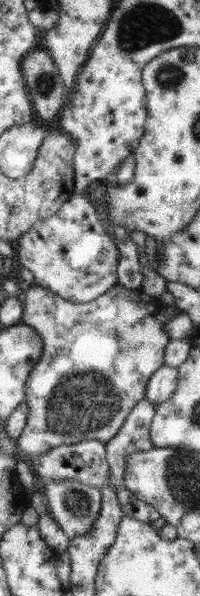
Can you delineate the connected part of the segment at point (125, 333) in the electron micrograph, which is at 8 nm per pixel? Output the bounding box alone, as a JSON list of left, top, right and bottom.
[16,283,184,458]

